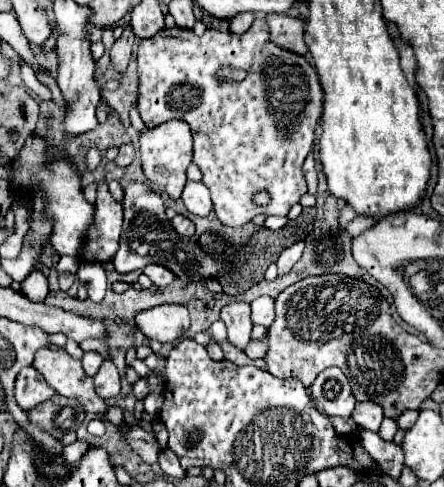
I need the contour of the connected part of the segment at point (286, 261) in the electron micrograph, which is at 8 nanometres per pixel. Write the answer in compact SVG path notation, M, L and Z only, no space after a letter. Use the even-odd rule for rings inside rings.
M302 240L302 244L292 244L290 248L286 248L286 250L280 254L280 258L278 258L278 262L276 262L280 276L284 276L286 272L292 270L292 266L296 264L296 260L302 256L302 250L304 250L304 240Z

